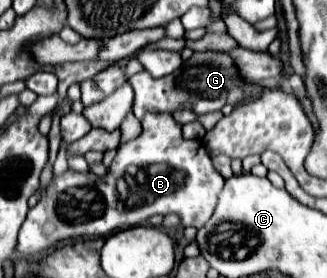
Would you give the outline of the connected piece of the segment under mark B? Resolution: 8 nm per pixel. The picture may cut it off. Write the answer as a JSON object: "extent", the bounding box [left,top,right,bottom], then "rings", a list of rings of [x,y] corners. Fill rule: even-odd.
{"extent":[16,111,224,257],"rings":[[[148,111],[148,115],[144,115],[142,119],[142,133],[136,139],[118,145],[118,153],[104,177],[98,177],[90,171],[80,173],[68,169],[62,175],[52,177],[48,185],[42,187],[38,205],[28,211],[28,217],[20,227],[16,249],[22,257],[34,257],[38,251],[62,239],[86,237],[86,235],[108,237],[118,229],[140,225],[148,221],[152,215],[170,215],[170,213],[180,215],[184,227],[200,229],[202,223],[206,223],[212,217],[222,187],[224,187],[224,177],[214,169],[204,143],[198,139],[184,139],[182,125],[176,123],[170,113]]]}

